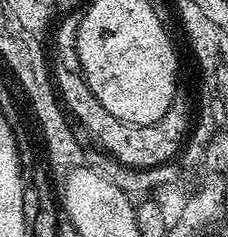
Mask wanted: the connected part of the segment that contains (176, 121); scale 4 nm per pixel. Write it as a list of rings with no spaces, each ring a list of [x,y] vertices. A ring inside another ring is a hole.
[[[60,64],[56,68],[55,65],[54,87],[59,99],[62,101],[67,115],[77,125],[80,123],[88,131],[89,138],[102,151],[109,152],[115,163],[125,164],[127,168],[149,168],[175,161],[177,159],[175,156],[181,155],[182,145],[190,132],[188,100],[184,94],[176,95],[172,100],[172,105],[166,110],[166,114],[162,114],[162,118],[158,118],[158,122],[149,124],[122,122],[118,118],[114,118],[114,114],[110,114],[106,110],[106,106],[102,106],[102,102],[98,102],[98,98],[94,98],[83,75],[75,67],[72,68],[67,68],[64,64]]]

